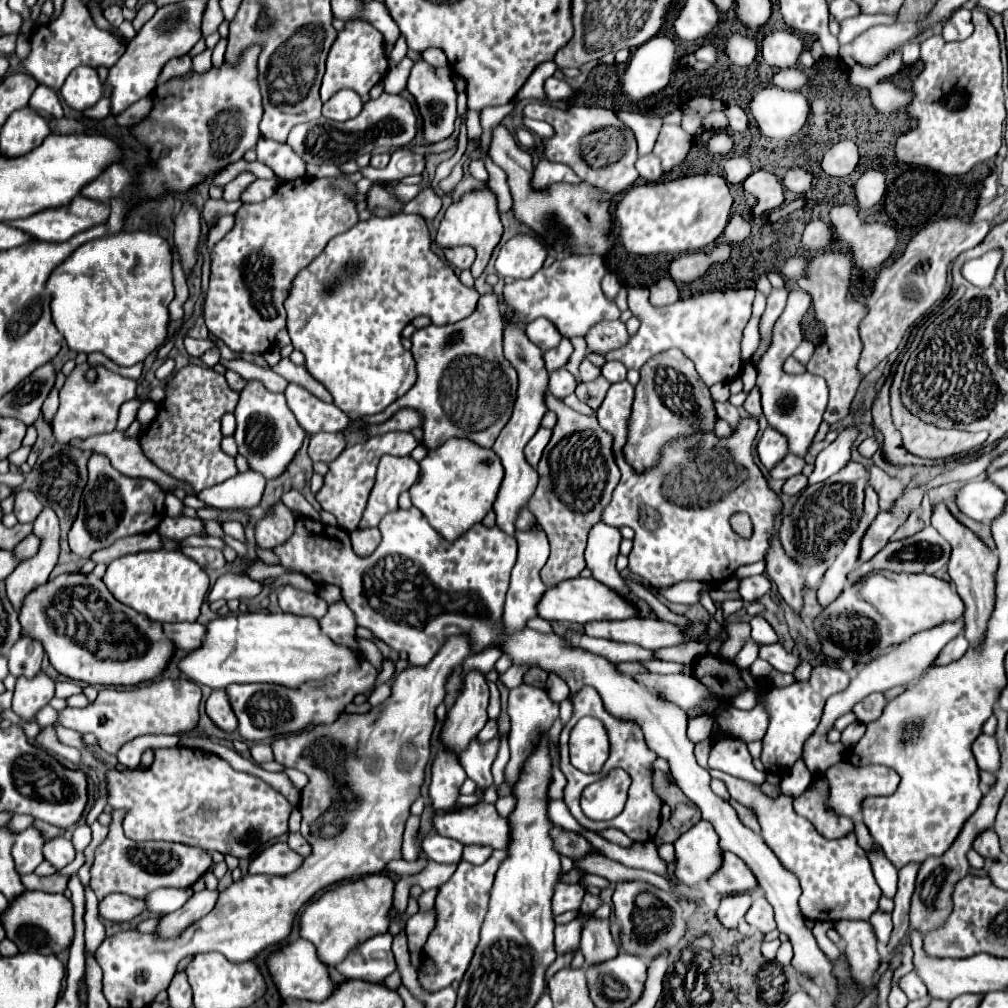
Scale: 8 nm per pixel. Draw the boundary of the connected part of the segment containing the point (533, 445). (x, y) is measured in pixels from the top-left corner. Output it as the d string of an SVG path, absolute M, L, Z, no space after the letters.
M539 428L539 432L529 440L529 444L527 444L527 448L525 448L525 456L527 456L527 462L529 462L533 468L537 466L541 454L543 454L543 450L545 450L545 446L549 444L551 434L553 434L553 432L547 430L547 428Z

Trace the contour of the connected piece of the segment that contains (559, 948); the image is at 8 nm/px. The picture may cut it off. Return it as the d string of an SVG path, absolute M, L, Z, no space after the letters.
M573 920L569 924L555 928L555 952L557 954L575 954L579 950L581 936L581 920Z

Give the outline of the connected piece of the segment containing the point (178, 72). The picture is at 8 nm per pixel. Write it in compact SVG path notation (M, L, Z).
M189 54L169 60L169 64L165 64L165 68L163 68L161 76L159 76L159 82L165 82L165 80L175 78L175 76L183 76L187 72L191 72L191 56Z

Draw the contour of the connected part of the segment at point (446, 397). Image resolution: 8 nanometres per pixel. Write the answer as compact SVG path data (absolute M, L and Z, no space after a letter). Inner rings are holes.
M495 292L483 294L471 316L461 322L447 326L427 326L415 330L413 358L417 362L417 384L385 412L377 416L367 416L365 424L387 422L397 410L411 408L423 416L423 444L433 450L441 446L447 438L469 438L483 448L491 448L511 418L515 392L517 392L517 372L503 358L501 348L501 298ZM465 384L475 384L475 400L471 398L465 406Z

